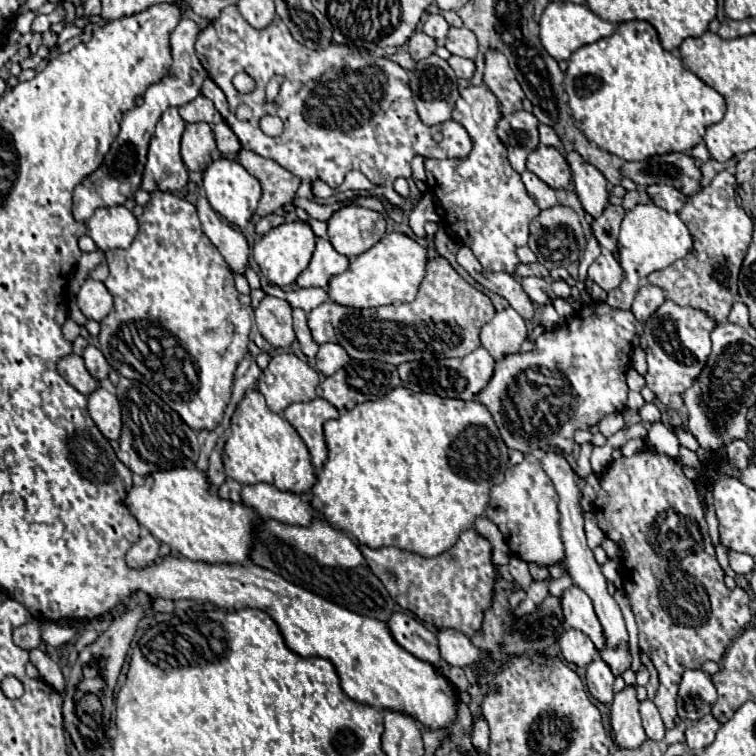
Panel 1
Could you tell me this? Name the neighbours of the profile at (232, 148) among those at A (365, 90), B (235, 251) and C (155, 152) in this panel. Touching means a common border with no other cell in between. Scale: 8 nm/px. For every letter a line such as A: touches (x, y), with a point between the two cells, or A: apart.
A: touches (234, 134)
B: apart
C: apart

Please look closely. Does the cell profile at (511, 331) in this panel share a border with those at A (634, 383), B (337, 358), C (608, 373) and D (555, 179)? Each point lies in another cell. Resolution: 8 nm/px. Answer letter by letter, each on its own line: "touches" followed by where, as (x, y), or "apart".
A: apart
B: apart
C: touches (507, 354)
D: apart

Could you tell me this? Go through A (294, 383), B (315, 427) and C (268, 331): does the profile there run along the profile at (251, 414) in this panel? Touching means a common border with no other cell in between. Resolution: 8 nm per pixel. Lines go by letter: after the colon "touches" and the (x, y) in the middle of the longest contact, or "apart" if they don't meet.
A: touches (266, 403)
B: touches (302, 440)
C: apart

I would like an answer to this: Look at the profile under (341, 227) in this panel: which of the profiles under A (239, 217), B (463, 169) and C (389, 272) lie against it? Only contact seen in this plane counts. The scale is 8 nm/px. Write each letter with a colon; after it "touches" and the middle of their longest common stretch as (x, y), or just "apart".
A: apart
B: apart
C: touches (369, 248)

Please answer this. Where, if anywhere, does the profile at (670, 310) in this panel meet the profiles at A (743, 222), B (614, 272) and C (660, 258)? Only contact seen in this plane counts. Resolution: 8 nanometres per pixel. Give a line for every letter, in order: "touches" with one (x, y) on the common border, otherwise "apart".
A: touches (694, 308)
B: apart
C: apart

